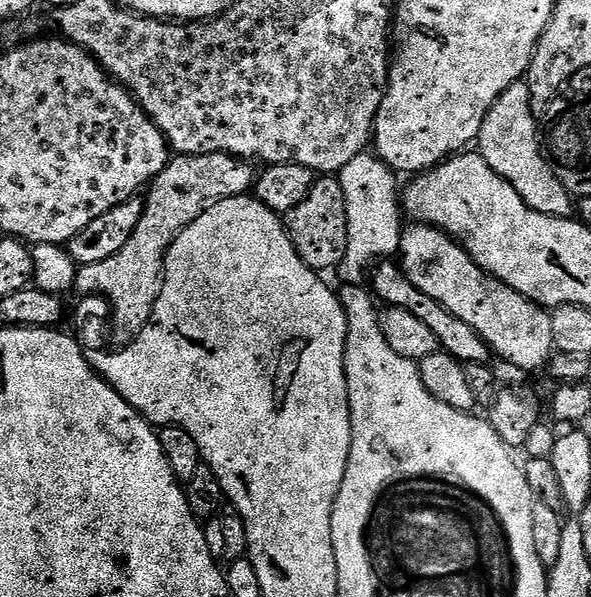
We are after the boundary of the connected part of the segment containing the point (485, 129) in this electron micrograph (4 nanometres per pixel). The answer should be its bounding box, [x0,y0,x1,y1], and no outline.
[479,82,575,217]

